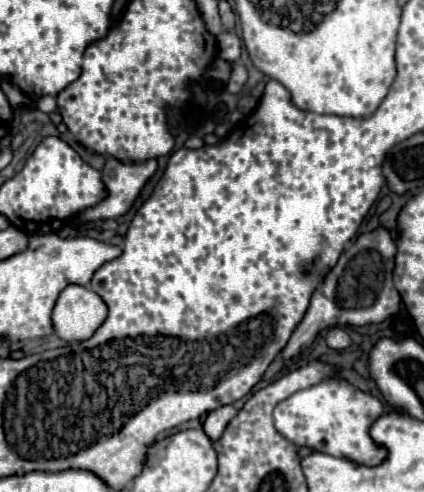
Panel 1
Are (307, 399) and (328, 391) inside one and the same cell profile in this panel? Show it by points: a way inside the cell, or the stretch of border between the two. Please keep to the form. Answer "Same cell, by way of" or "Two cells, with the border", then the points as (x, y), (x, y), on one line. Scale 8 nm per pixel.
Same cell, by way of (317, 393)

